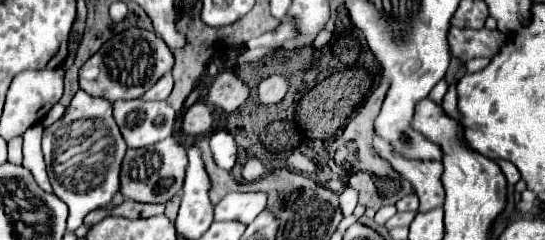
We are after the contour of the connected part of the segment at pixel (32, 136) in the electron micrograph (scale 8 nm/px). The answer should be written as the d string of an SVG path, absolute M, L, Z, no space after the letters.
M31 125L25 135L23 135L23 165L33 173L35 181L43 185L43 189L51 191L51 185L47 181L45 173L45 163L43 163L43 153L41 153L41 135L43 135L43 125Z

